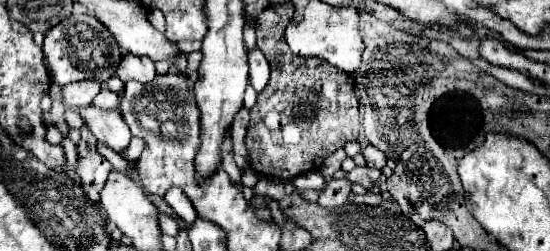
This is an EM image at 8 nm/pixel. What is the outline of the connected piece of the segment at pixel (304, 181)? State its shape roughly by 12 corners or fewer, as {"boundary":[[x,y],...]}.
{"boundary":[[309,171],[291,179],[297,191],[321,191],[327,185],[323,173]]}

